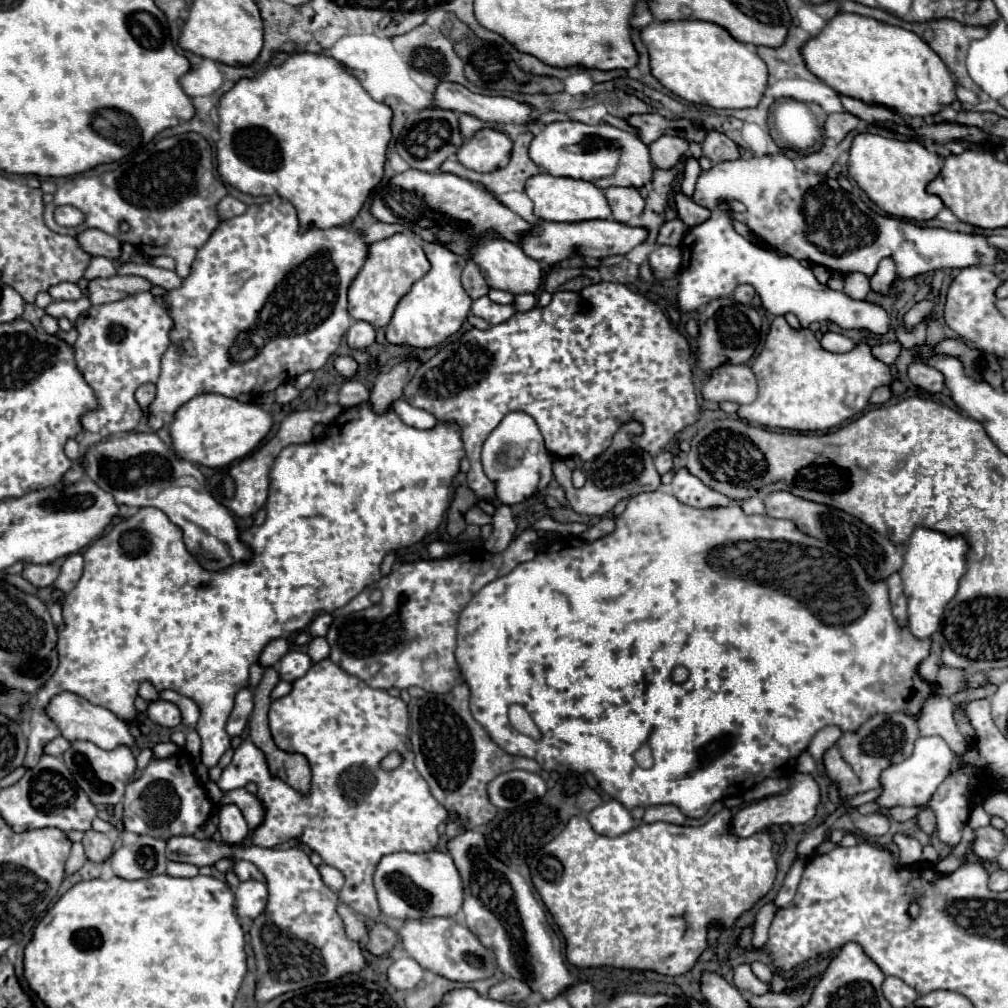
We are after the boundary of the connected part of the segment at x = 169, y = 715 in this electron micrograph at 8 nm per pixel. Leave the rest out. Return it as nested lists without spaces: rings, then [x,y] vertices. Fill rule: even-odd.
[[[153,701],[147,705],[147,717],[163,727],[177,727],[181,725],[181,713],[175,703],[169,701]]]

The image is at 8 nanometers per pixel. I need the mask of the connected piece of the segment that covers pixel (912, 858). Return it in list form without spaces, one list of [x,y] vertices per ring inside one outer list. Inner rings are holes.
[[[902,834],[901,838],[895,836],[893,841],[897,844],[901,854],[901,857],[899,857],[900,866],[910,865],[920,860],[923,847],[919,841],[911,837],[908,838]]]

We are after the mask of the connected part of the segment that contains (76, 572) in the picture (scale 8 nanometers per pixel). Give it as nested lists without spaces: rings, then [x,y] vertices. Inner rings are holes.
[[[73,553],[61,563],[59,577],[55,579],[55,587],[61,589],[63,593],[69,593],[81,579],[81,573],[83,573],[83,557],[79,553]]]

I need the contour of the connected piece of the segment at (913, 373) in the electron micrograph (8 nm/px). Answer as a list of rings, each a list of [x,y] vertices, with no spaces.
[[[913,363],[909,365],[909,379],[923,387],[929,393],[941,393],[945,389],[945,379],[943,373],[937,371],[935,367],[927,365],[927,363]]]

